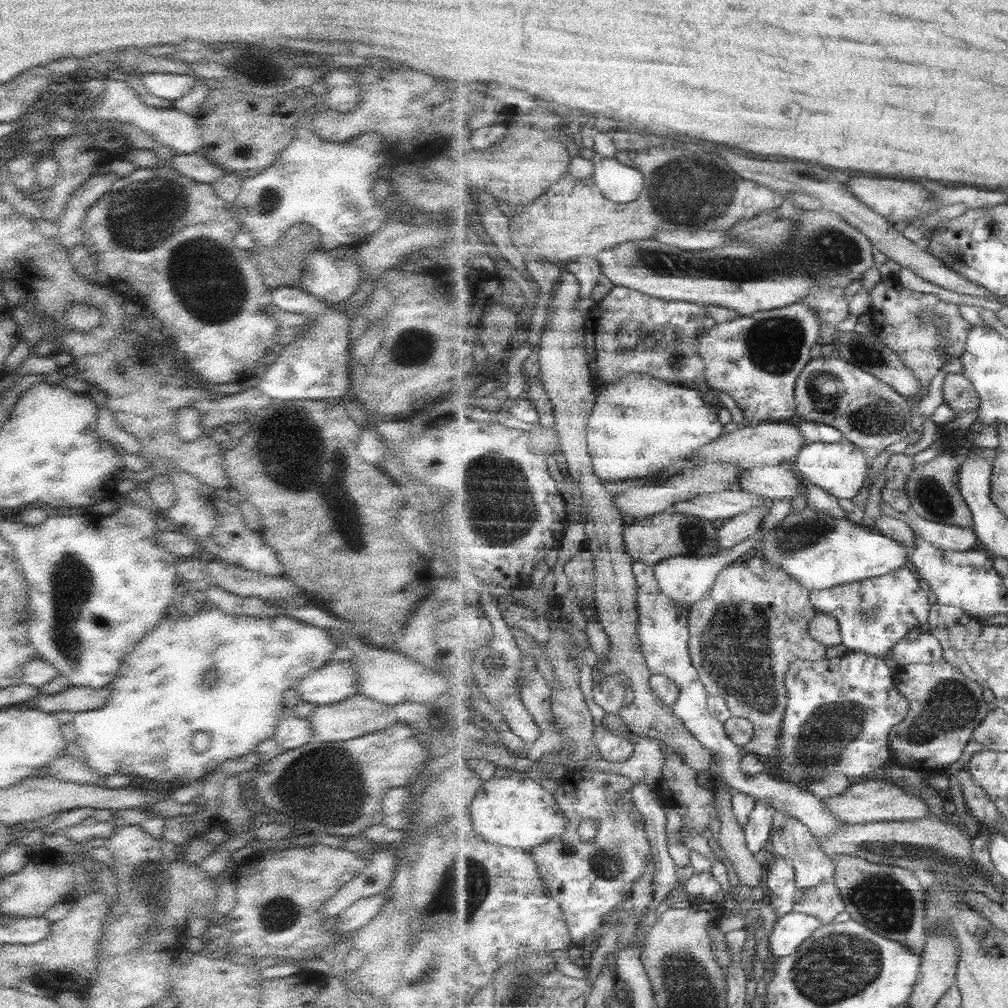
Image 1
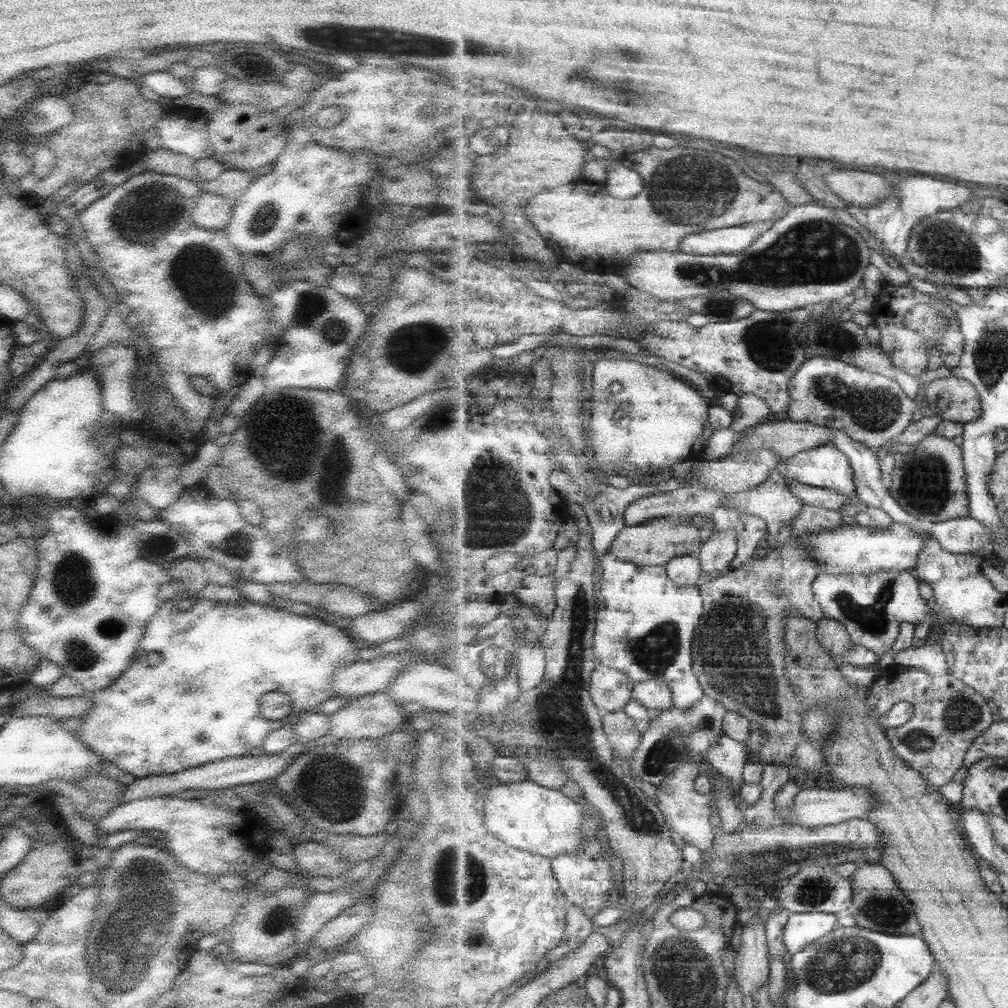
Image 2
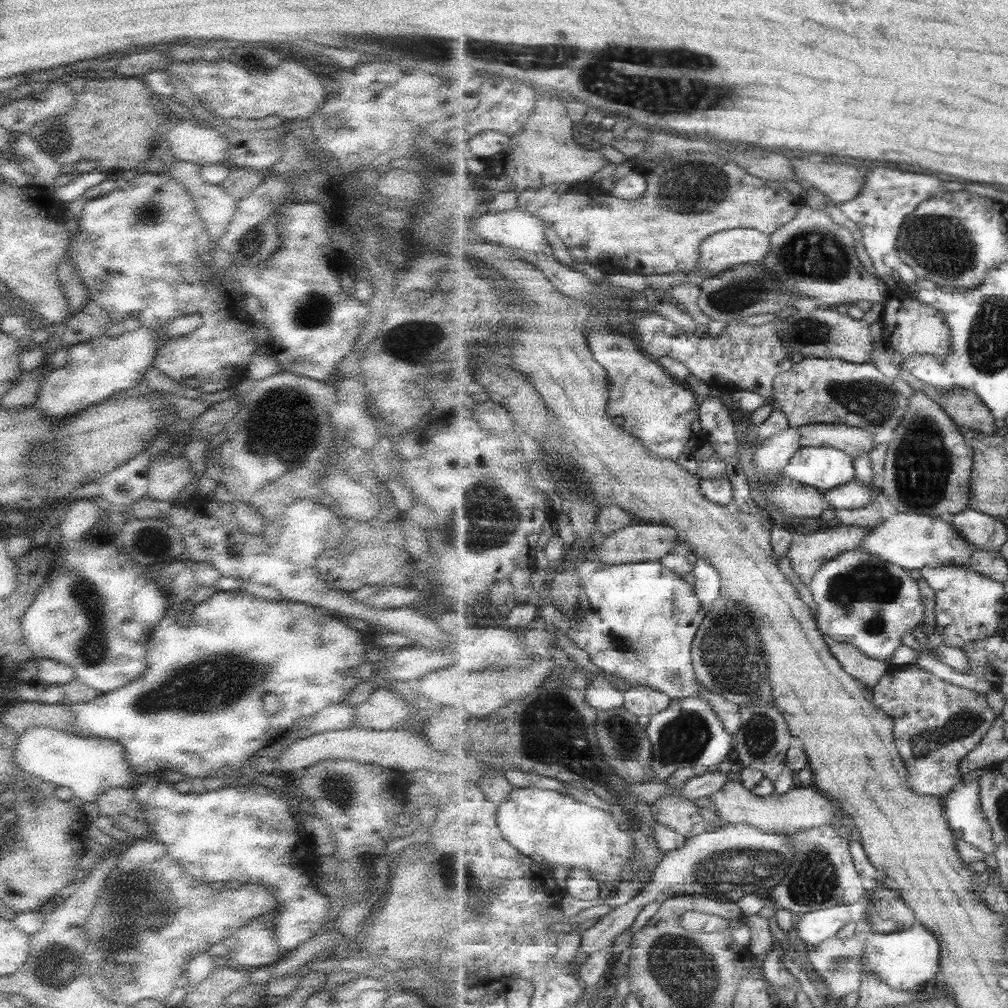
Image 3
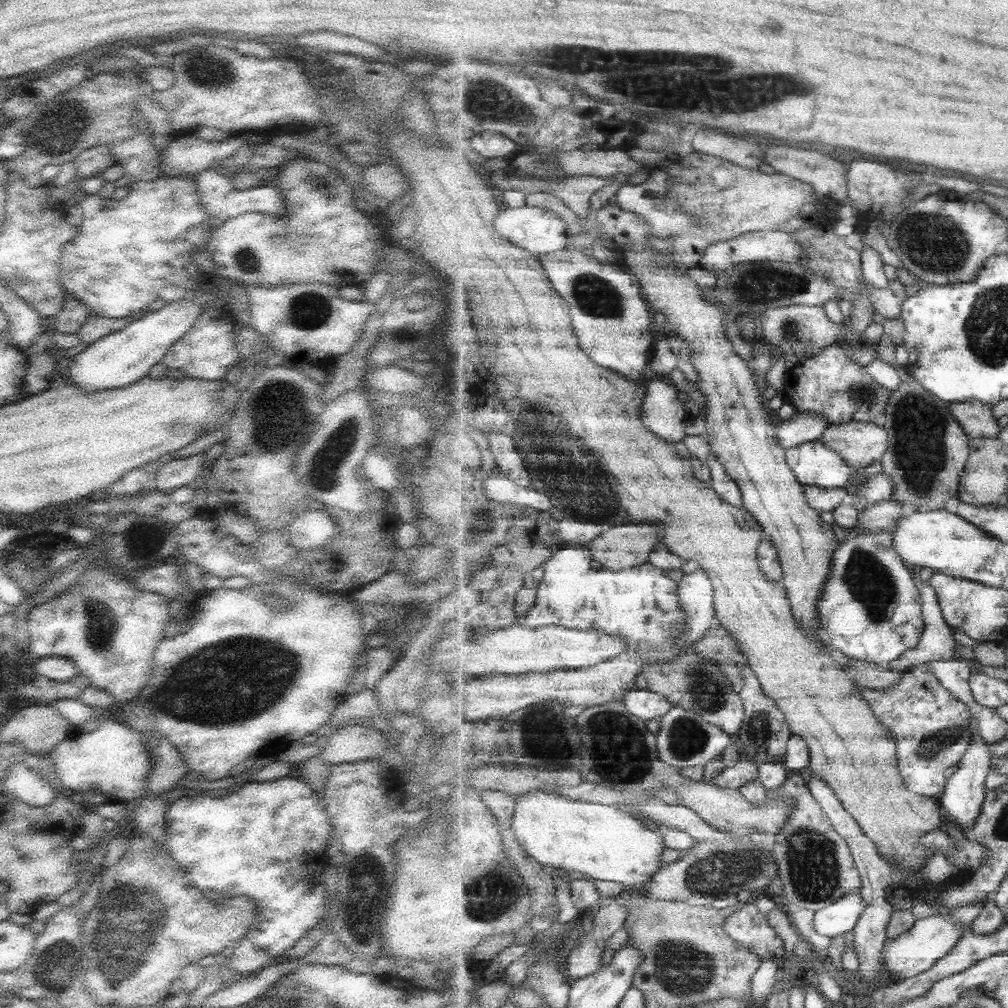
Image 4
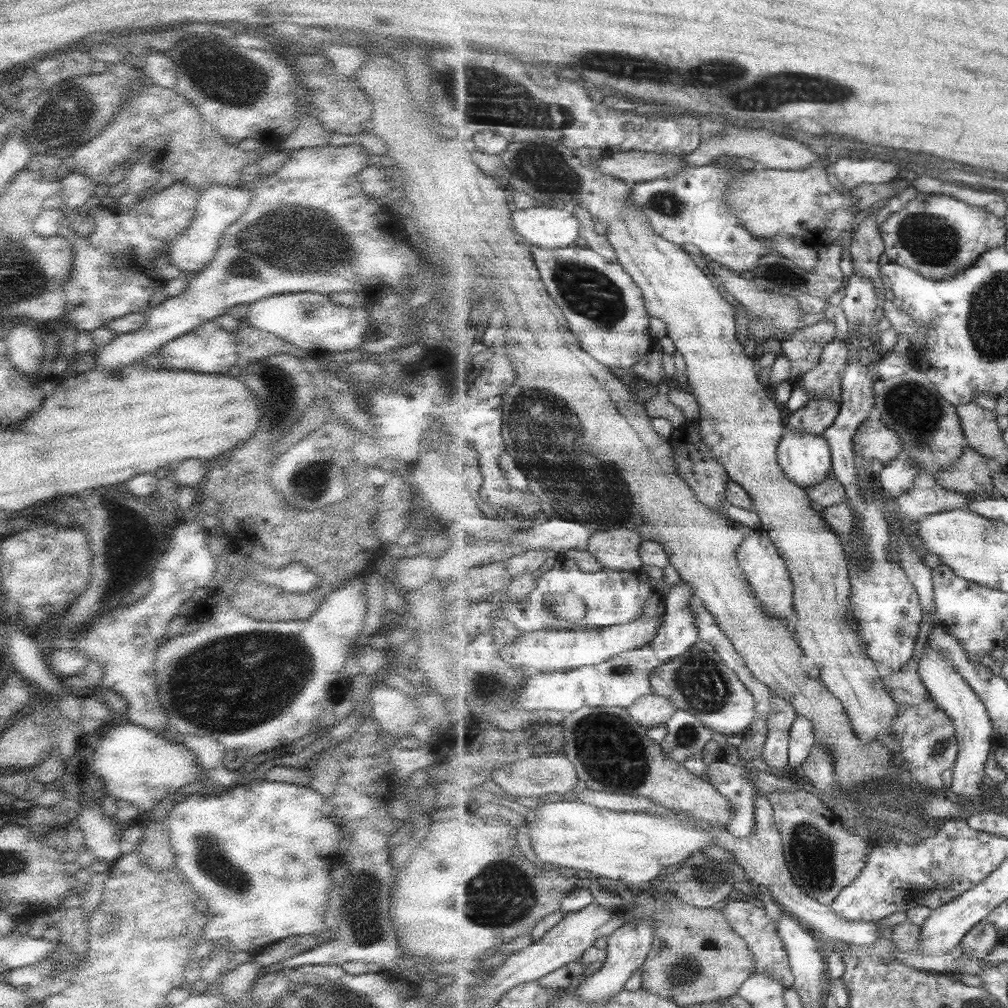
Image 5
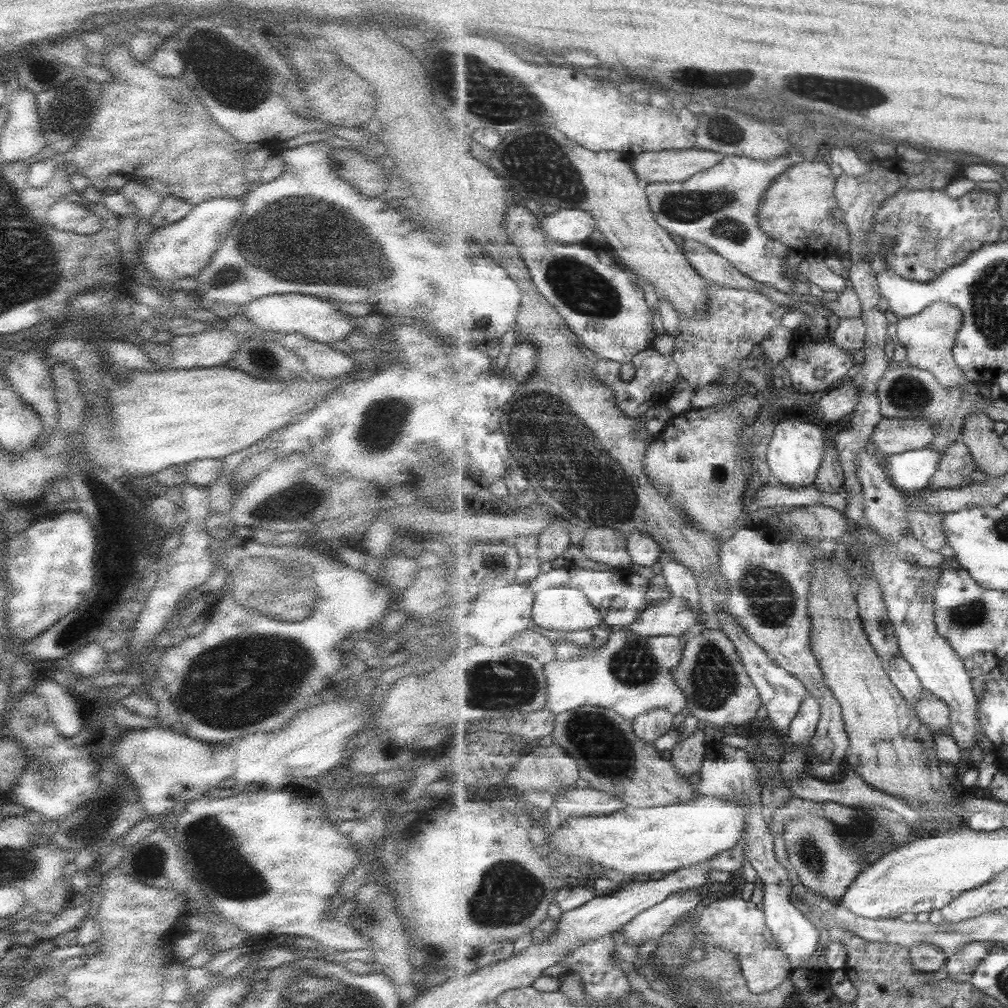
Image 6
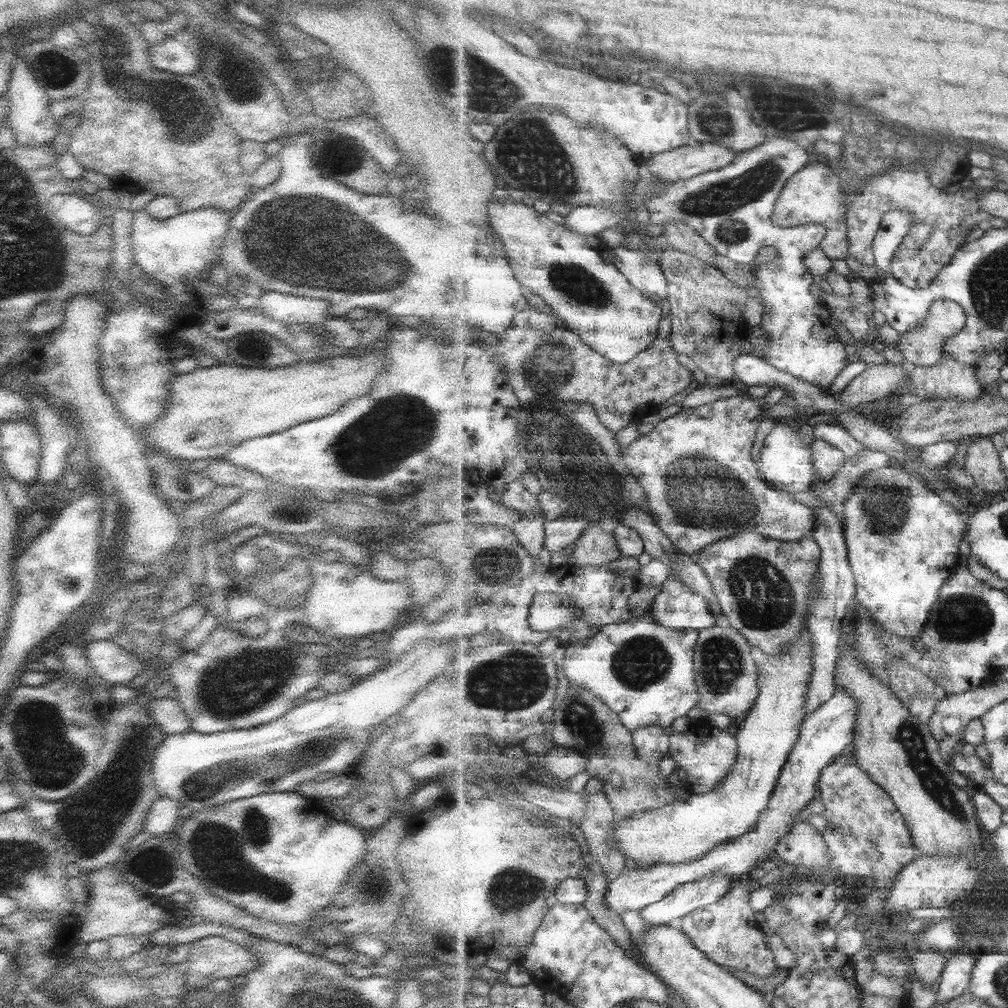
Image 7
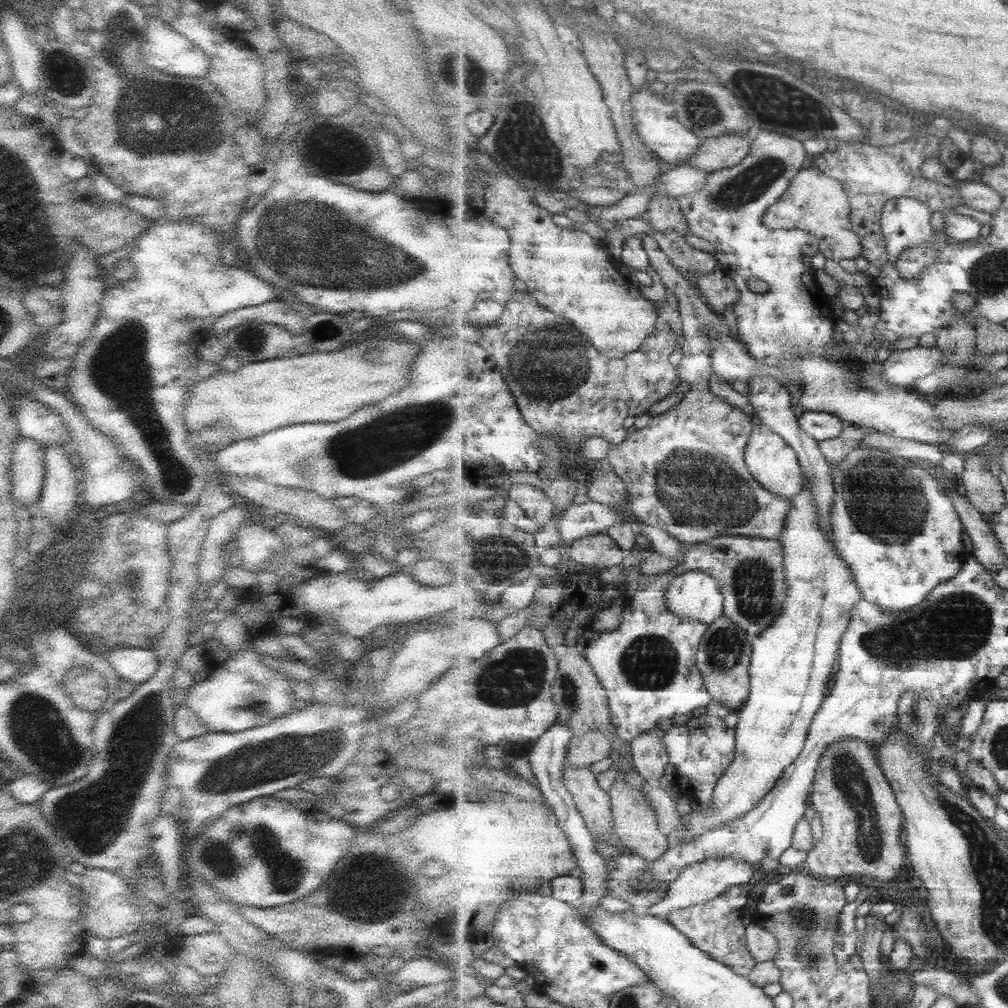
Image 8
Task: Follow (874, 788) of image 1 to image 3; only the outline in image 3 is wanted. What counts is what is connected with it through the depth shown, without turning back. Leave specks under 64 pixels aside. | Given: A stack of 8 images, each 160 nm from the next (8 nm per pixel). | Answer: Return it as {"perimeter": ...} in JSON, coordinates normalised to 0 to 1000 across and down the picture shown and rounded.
{"perimeter":[[[724,775],[717,783],[704,792],[709,801],[714,819],[741,817],[761,827],[786,828],[795,822],[809,821],[814,818],[827,818],[835,804],[830,796],[802,779],[794,779],[777,790],[751,790],[737,777]]]}

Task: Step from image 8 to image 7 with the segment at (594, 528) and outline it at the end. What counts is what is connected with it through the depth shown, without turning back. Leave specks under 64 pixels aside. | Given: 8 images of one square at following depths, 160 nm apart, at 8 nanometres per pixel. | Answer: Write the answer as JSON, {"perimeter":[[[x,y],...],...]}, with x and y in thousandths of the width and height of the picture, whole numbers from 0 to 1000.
{"perimeter":[[[562,511],[553,516],[542,518],[541,545],[546,548],[558,547],[562,542],[571,540],[587,520],[580,513]]]}

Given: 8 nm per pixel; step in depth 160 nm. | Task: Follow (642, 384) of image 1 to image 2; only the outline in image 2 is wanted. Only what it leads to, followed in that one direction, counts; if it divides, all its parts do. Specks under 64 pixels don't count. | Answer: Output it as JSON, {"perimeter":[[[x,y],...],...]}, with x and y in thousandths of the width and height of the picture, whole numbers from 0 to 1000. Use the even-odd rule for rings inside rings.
{"perimeter":[[[602,355],[590,357],[587,369],[586,397],[582,404],[586,411],[582,420],[582,435],[584,449],[593,467],[614,471],[613,464],[619,458],[628,459],[640,470],[650,471],[658,464],[666,464],[672,458],[684,455],[688,450],[700,446],[703,434],[709,427],[702,421],[702,411],[705,401],[695,393],[693,386],[681,377],[674,375],[665,367],[655,362],[644,363],[632,357],[618,355]],[[613,379],[617,385],[613,391],[606,389],[606,381]],[[735,391],[732,393],[731,407],[727,410],[728,420],[725,426],[736,430],[754,421],[759,414],[765,415],[767,410],[757,395],[747,391]]]}

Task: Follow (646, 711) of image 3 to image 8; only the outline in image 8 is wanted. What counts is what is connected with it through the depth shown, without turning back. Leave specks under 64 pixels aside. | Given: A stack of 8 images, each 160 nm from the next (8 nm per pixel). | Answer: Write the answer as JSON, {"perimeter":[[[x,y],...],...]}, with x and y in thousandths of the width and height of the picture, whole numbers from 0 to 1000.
{"perimeter":[[[638,728],[624,736],[629,762],[644,776],[658,772],[660,760],[665,757],[658,732]]]}

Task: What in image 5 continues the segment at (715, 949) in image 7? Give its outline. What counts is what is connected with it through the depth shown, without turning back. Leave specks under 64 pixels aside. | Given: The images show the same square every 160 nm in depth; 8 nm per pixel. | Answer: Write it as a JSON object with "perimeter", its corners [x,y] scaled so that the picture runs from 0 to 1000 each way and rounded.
{"perimeter":[[[725,895],[717,901],[718,910],[722,912],[727,923],[739,932],[742,939],[746,942],[750,966],[762,966],[769,974],[775,975],[780,980],[787,980],[788,966],[783,954],[783,947],[779,942],[778,933],[775,933],[772,926],[770,914],[761,909],[761,905],[756,900],[747,899],[743,895]]]}

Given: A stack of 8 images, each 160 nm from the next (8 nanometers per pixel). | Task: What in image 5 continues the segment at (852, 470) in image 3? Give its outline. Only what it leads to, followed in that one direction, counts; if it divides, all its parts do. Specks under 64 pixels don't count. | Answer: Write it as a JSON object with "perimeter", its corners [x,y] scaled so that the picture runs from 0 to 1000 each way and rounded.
{"perimeter":[[[780,425],[771,454],[779,472],[791,482],[809,482],[825,470],[825,446],[817,432],[791,431]]]}

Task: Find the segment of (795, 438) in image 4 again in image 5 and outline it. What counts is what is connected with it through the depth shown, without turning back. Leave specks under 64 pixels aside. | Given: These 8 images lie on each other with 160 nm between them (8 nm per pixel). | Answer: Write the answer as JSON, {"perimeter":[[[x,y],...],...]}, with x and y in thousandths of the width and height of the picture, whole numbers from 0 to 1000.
{"perimeter":[[[805,397],[797,405],[787,410],[781,421],[781,427],[791,431],[813,431],[829,418],[834,405],[830,399],[824,397]]]}

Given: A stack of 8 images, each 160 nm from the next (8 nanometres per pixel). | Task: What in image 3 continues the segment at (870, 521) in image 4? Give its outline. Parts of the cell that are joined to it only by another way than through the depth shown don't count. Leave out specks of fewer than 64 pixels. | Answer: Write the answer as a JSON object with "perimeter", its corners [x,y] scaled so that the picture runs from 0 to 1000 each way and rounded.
{"perimeter":[[[837,521],[820,524],[816,528],[803,529],[801,532],[790,530],[781,553],[795,577],[803,581],[814,562],[834,549],[852,545],[866,525]]]}

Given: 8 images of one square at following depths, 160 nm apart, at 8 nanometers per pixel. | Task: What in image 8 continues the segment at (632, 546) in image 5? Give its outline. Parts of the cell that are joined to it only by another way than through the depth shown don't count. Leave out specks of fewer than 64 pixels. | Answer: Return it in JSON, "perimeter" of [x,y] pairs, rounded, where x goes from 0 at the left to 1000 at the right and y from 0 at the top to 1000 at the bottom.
{"perimeter":[[[601,529],[575,534],[563,543],[566,560],[602,564],[620,556],[623,548],[616,546],[610,536]]]}

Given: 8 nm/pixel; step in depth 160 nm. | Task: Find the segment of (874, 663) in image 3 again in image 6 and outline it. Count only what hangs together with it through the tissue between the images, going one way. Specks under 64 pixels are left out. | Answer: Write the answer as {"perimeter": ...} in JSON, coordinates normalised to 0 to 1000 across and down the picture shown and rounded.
{"perimeter":[[[918,684],[917,690],[907,698],[912,712],[928,728],[942,728],[944,722],[943,701]]]}

